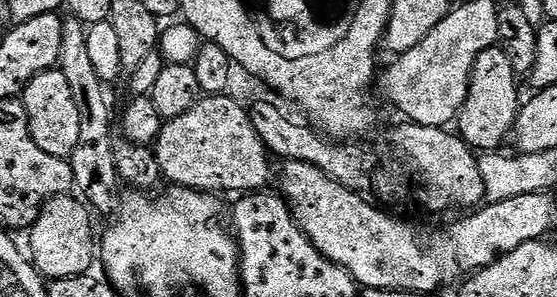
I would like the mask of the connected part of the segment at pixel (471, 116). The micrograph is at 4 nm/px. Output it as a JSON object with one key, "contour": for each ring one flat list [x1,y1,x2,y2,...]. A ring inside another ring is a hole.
{"contour":[[496,46,485,50,473,66,469,94,465,98,465,106,459,112,457,121,458,135,463,137,466,144,476,150,482,148,499,148,503,139,512,135,515,119,521,107,517,73,509,62,509,58]]}

